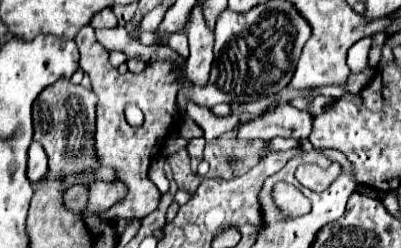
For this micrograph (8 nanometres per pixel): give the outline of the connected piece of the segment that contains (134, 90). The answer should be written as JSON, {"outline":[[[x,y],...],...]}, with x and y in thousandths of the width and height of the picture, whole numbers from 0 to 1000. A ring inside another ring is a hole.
{"outline":[[[224,97],[209,105],[185,161],[200,202],[200,274],[224,306],[229,363],[244,387],[239,540],[234,540],[239,653],[249,653],[249,669],[279,669],[289,685],[289,726],[319,758],[319,774],[299,815],[259,847],[254,879],[269,895],[289,895],[299,879],[359,879],[379,847],[389,847],[399,815],[399,774],[389,742],[369,718],[369,677],[379,645],[399,621],[419,524],[429,524],[449,484],[439,435],[444,347],[434,339],[434,298],[424,290],[424,258],[414,250],[369,258],[349,298],[334,290],[299,298],[274,258],[259,185],[234,153],[234,113]],[[319,419],[344,419],[344,435],[359,452],[354,508],[324,508],[314,492],[309,444]]]}

